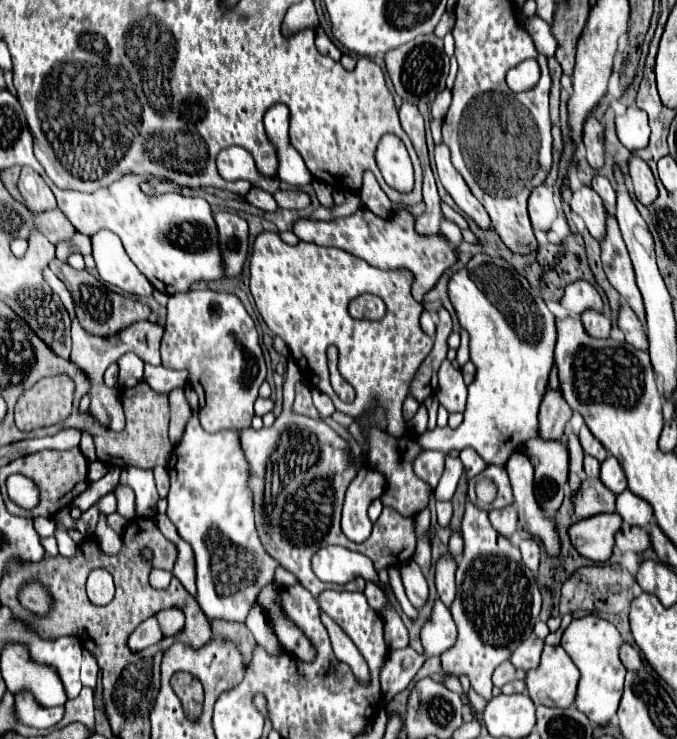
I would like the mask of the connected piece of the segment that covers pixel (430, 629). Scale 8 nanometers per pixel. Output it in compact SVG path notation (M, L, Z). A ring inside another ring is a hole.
M437 599L431 619L421 629L421 643L425 647L425 655L431 657L445 653L447 649L451 649L451 645L455 645L455 639L457 625L451 617L451 611Z

